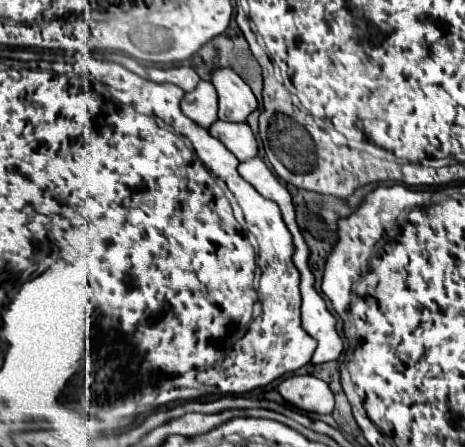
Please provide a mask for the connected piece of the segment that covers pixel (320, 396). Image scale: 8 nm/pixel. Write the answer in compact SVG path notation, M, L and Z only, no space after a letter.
M289 376L279 384L279 392L285 402L317 414L329 414L335 406L335 396L327 382L315 376Z

